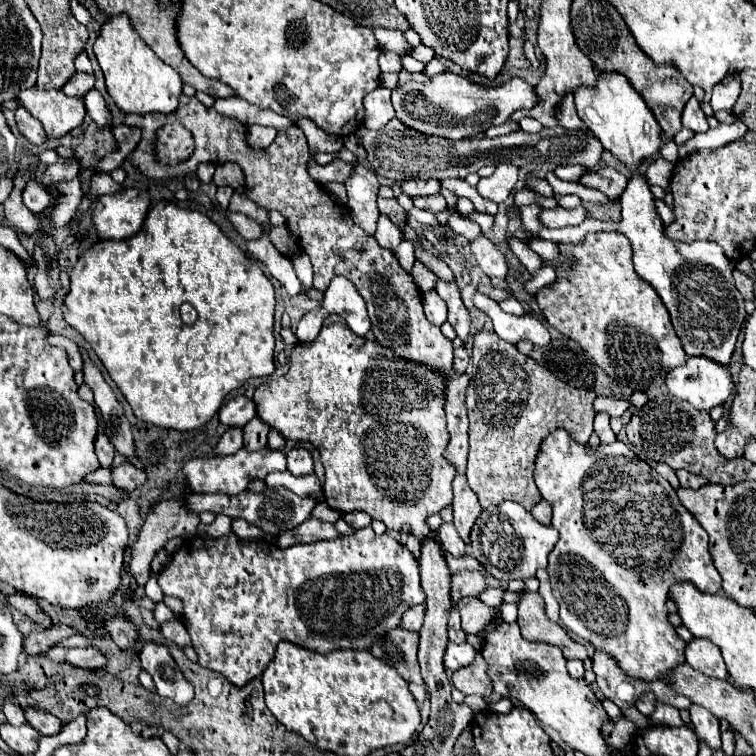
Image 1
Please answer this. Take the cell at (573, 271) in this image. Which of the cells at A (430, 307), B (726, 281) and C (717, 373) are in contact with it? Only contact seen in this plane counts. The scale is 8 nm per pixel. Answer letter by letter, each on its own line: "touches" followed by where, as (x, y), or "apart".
A: apart
B: touches (655, 292)
C: touches (673, 368)

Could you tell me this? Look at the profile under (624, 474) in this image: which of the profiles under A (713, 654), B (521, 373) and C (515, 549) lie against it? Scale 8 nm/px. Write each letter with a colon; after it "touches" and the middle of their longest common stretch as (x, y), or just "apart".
A: touches (684, 653)
B: touches (539, 451)
C: touches (554, 544)

